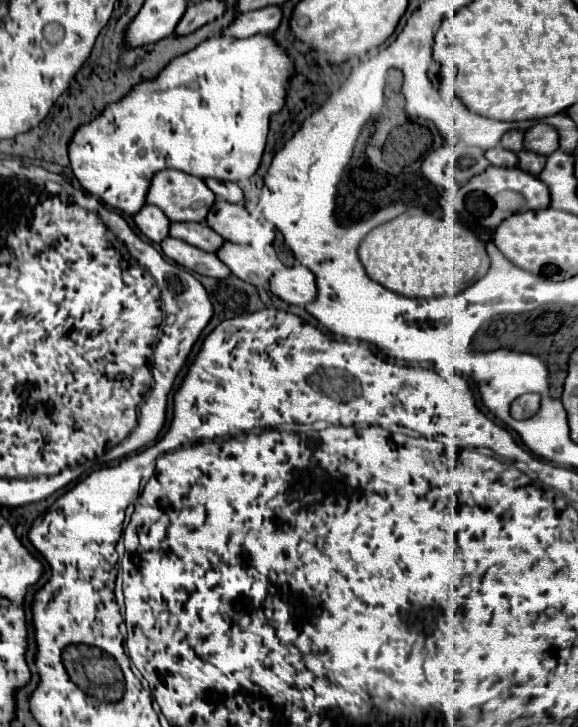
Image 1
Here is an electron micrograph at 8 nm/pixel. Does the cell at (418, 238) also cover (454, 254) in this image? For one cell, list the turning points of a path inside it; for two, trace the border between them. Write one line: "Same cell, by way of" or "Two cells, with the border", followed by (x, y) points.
Same cell, by way of (434, 250)

